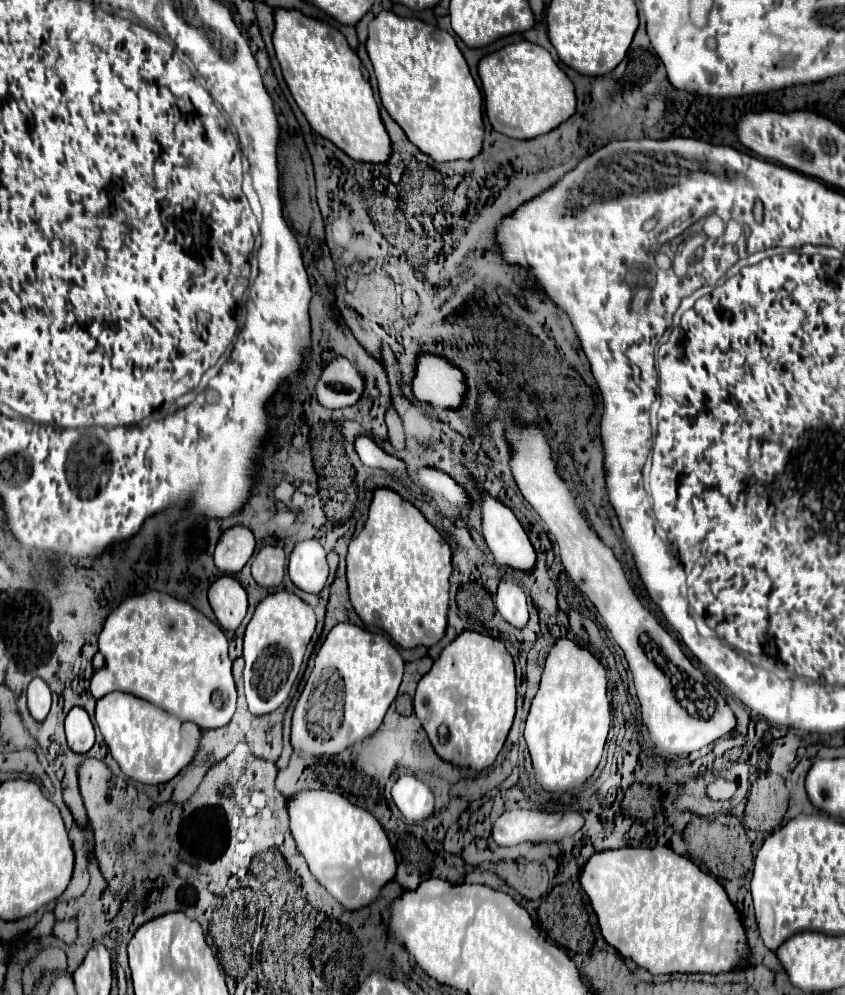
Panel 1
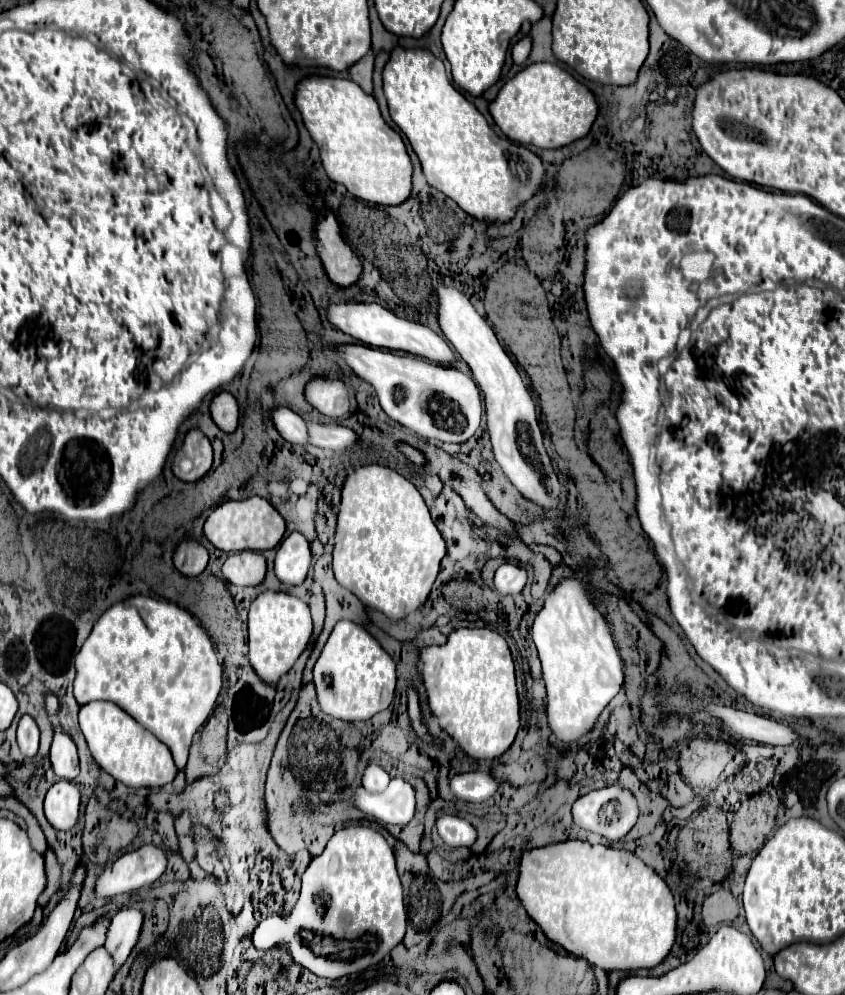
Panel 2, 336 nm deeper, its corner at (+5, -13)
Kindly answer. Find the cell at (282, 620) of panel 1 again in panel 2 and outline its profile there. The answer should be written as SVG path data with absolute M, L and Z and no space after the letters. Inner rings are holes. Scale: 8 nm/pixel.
M264 591L252 601L248 611L248 649L250 649L248 657L256 675L264 683L272 685L292 669L296 659L304 653L310 635L312 635L310 609L298 597L292 597L288 593Z

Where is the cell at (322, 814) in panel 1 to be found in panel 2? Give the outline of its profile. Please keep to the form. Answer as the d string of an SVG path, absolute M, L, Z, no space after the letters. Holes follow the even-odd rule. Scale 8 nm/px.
M350 825L350 827L338 829L328 841L324 853L312 859L310 867L306 869L302 877L302 895L294 911L288 917L268 917L266 921L262 921L252 933L252 941L256 949L262 949L262 951L282 943L288 947L290 955L294 957L298 965L310 969L318 977L340 979L342 975L350 975L350 973L356 973L356 971L362 971L366 967L380 963L384 955L390 953L402 941L406 933L406 919L408 917L406 917L406 907L404 907L404 897L402 897L402 883L396 873L392 847L372 827ZM322 899L328 901L326 909L322 905ZM312 905L316 905L316 909L312 909ZM306 927L312 927L312 931L320 933L320 941L340 941L338 951L334 949L334 955L328 955L328 957L314 953L300 937L300 931Z

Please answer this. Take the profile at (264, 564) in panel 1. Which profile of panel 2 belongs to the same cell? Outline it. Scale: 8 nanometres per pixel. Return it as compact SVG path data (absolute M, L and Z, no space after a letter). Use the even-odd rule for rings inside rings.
M240 551L226 559L222 577L238 587L256 587L266 579L266 559L258 551Z

